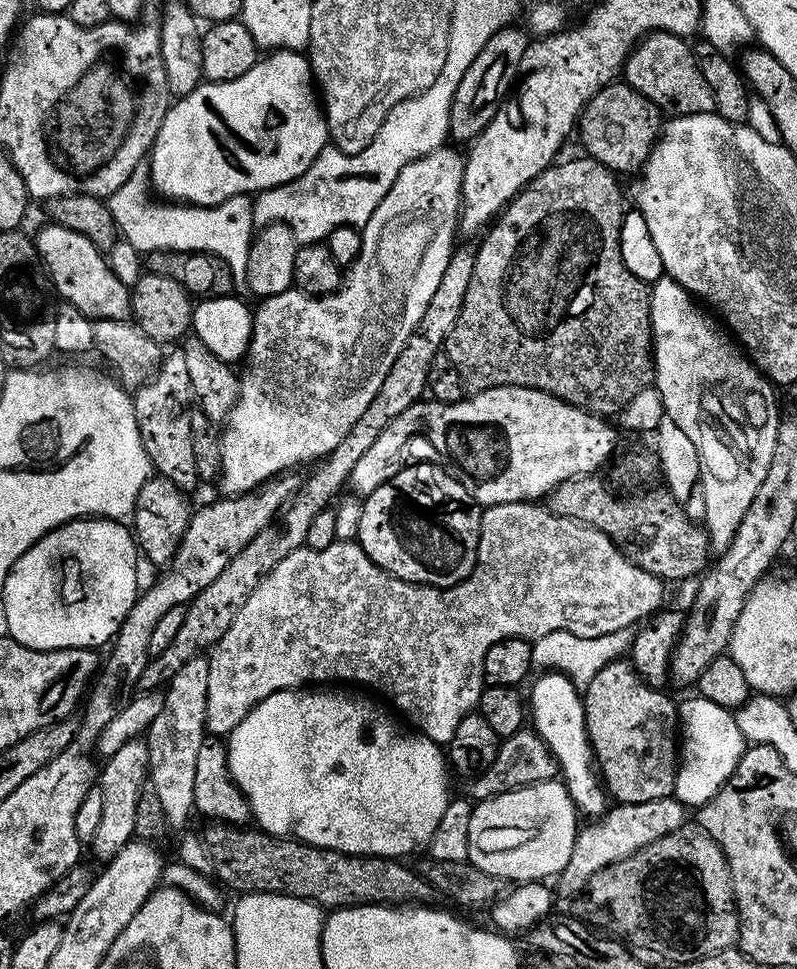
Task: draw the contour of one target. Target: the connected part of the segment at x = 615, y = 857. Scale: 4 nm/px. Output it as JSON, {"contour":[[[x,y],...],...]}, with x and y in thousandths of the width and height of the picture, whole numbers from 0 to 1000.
{"contour":[[[843,821],[816,828],[773,830],[764,833],[757,841],[738,848],[734,854],[731,851],[724,858],[720,877],[715,881],[715,890],[710,890],[710,894],[700,905],[704,923],[723,925],[728,921],[729,924],[738,915],[738,907],[750,898],[767,892],[774,892],[777,888],[783,888],[790,881],[806,877],[816,869],[859,853],[858,841],[861,841],[858,831],[852,830]]]}

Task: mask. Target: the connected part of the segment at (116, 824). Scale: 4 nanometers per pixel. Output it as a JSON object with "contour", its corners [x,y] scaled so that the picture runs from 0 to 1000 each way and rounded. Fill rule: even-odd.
{"contour":[[[181,762],[158,765],[153,771],[129,785],[123,797],[123,812],[128,815],[128,845],[123,847],[123,857],[113,875],[125,890],[134,890],[158,873],[171,862],[168,840],[173,837],[173,824],[182,816],[186,805],[186,766]]]}

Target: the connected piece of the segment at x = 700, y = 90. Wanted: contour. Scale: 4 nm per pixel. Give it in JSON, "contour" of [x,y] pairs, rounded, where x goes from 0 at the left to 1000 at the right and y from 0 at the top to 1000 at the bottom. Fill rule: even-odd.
{"contour":[[[816,33],[808,40],[793,51],[788,62],[780,71],[782,82],[801,97],[812,101],[816,107],[823,108],[829,117],[843,120],[864,120],[866,118],[881,118],[882,116],[897,116],[896,97],[891,97],[891,89],[886,80],[881,80],[881,72],[873,64],[873,55],[866,49],[864,42],[856,37],[847,37],[839,33]]]}

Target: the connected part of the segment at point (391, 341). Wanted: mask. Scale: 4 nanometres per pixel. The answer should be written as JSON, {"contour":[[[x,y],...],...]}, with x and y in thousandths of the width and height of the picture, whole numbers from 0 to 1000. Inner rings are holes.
{"contour":[[[558,151],[504,171],[504,180],[494,184],[494,192],[484,196],[484,204],[474,208],[474,217],[464,221],[464,225],[454,233],[452,241],[452,261],[444,271],[435,273],[429,285],[429,292],[423,301],[413,305],[385,305],[370,299],[363,299],[348,305],[332,305],[320,315],[316,323],[316,352],[311,354],[311,366],[304,373],[301,389],[301,406],[296,408],[296,417],[286,424],[285,433],[280,434],[276,449],[277,481],[274,499],[282,513],[301,512],[306,508],[314,508],[326,503],[353,489],[365,488],[375,479],[390,480],[403,473],[412,471],[434,448],[439,448],[439,440],[459,427],[459,419],[469,415],[469,407],[484,394],[484,386],[489,386],[489,378],[494,378],[494,369],[504,365],[514,345],[524,336],[529,324],[535,324],[535,316],[540,316],[540,308],[545,299],[550,299],[550,291],[555,291],[555,283],[560,280],[560,270],[565,270],[567,261],[573,255],[575,236],[577,233],[577,221],[580,218],[580,186],[582,184],[583,158],[571,157],[566,151]]]}

